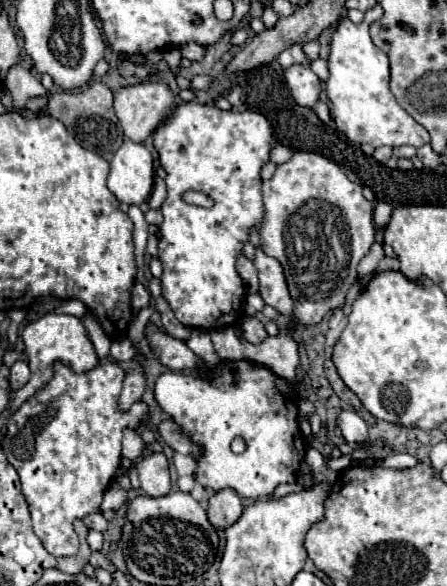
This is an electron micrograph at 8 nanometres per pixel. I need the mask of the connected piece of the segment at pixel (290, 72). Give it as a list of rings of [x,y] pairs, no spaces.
[[[292,65],[284,71],[284,79],[298,105],[312,107],[318,101],[320,79],[310,69],[310,65]]]

